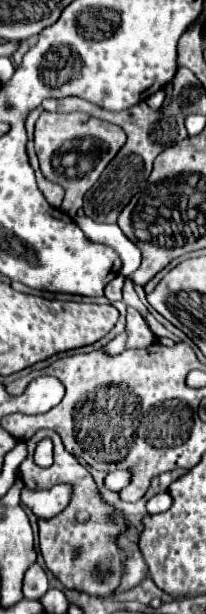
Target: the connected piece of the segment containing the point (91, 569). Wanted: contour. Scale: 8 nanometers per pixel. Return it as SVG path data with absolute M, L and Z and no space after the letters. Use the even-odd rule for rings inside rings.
M37 431L31 439L25 441L25 445L27 457L19 465L25 487L51 489L57 483L73 485L73 499L67 505L67 509L51 521L39 519L39 543L47 567L67 589L77 589L93 597L111 597L119 587L123 575L123 563L121 559L117 559L117 539L119 535L125 535L129 529L127 517L121 511L117 511L117 521L113 521L111 515L115 513L115 509L103 501L91 473L71 453L65 451L61 437L55 431ZM43 437L49 437L55 445L55 461L49 469L41 469L33 463L33 449Z

